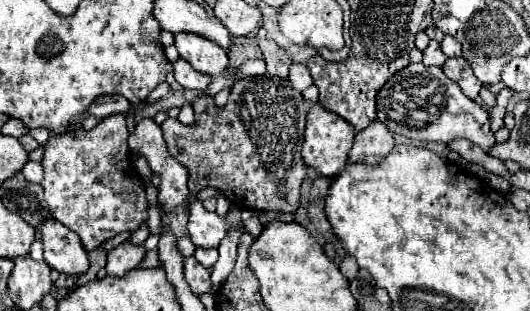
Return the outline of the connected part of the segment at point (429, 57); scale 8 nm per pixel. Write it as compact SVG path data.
M430 41L428 47L424 49L424 61L422 63L424 65L438 65L438 67L442 67L444 61L446 61L446 55L442 53L440 43L438 41Z

